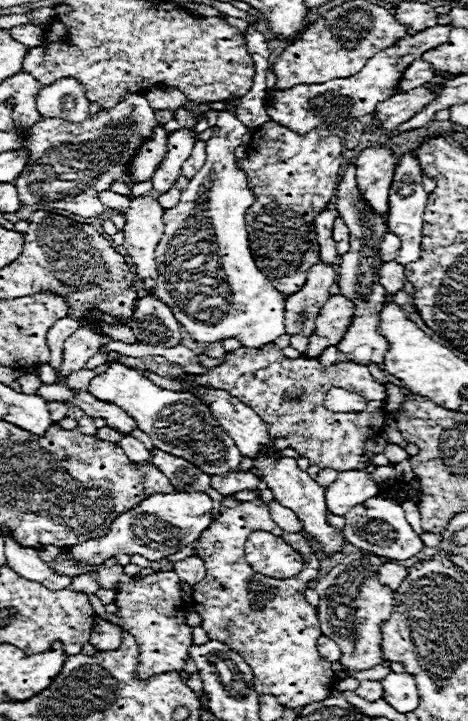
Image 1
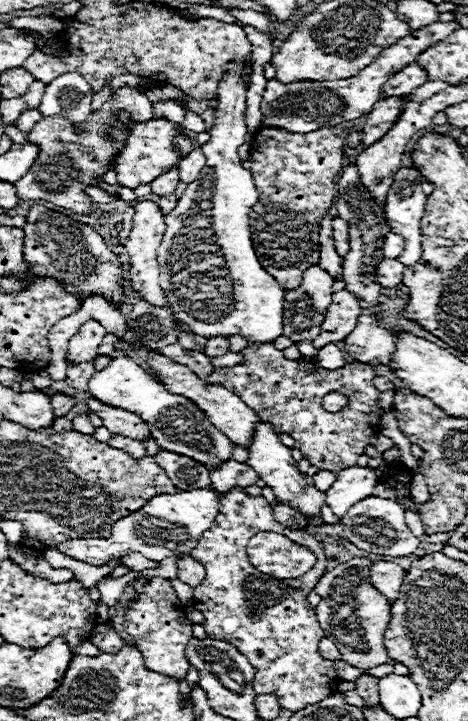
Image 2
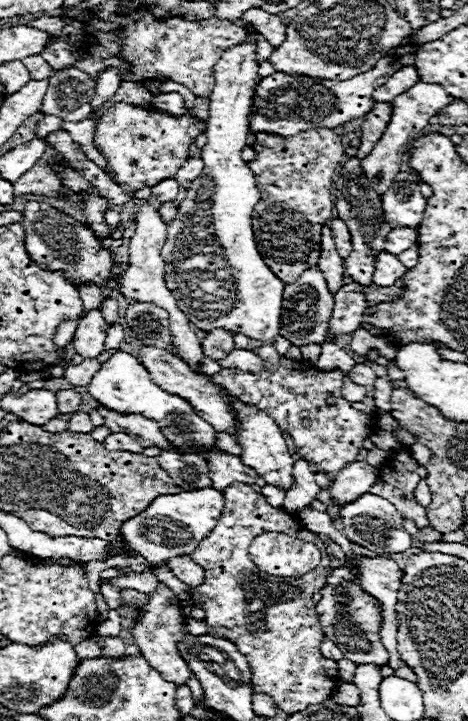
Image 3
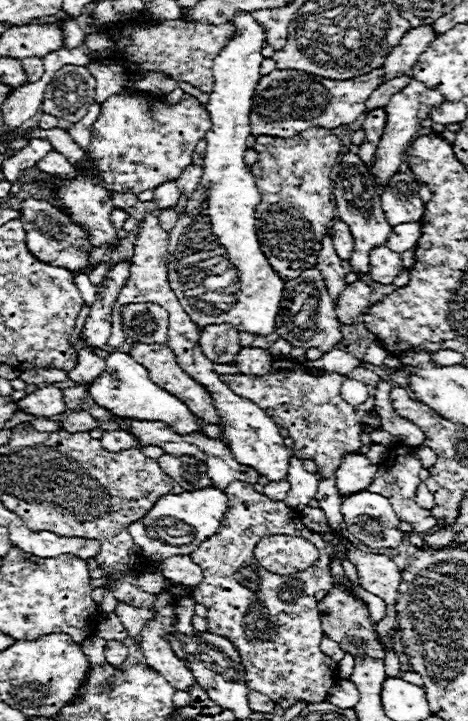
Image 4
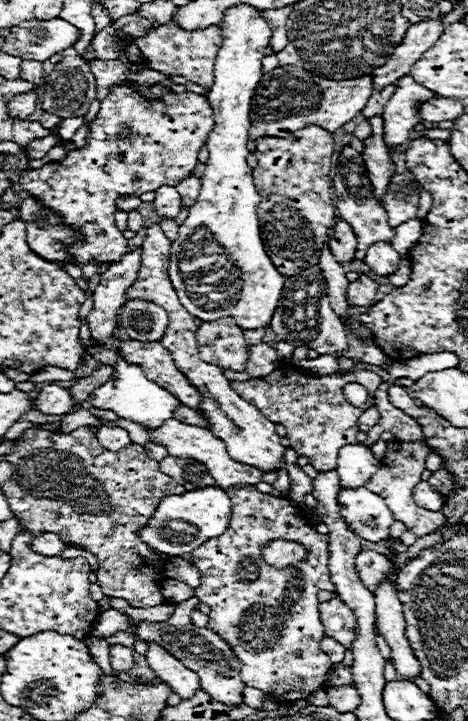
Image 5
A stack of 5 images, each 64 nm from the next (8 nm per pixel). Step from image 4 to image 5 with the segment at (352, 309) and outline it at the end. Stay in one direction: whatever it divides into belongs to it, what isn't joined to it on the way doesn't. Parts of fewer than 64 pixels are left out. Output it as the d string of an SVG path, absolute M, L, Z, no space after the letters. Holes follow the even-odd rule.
M362 274L356 282L348 284L346 296L352 306L372 306L376 292L378 292L378 282L374 282L370 276Z

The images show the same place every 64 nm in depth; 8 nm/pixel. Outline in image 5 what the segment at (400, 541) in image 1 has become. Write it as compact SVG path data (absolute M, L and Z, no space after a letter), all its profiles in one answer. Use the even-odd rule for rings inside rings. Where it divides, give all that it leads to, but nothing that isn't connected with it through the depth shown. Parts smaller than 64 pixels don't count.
M340 488L338 492L340 516L348 520L356 534L370 542L382 542L388 538L388 528L394 522L392 512L384 504L384 498L376 496L368 488Z

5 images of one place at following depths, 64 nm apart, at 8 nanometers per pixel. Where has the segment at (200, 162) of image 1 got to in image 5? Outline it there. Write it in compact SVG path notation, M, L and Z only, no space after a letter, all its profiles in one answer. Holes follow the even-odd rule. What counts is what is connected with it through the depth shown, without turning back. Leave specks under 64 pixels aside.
M188 176L188 180L182 180L180 186L176 186L176 190L178 190L178 194L180 194L182 204L184 204L186 208L190 208L190 206L196 202L198 194L200 194L200 180L198 180L196 176Z

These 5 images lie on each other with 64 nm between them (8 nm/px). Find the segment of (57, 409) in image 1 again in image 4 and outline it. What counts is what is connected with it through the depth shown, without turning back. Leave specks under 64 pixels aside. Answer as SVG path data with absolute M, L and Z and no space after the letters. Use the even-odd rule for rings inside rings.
M84 382L84 384L78 384L78 386L72 386L72 388L64 390L64 398L68 400L68 412L74 412L74 410L80 408L80 404L84 402L90 386L92 386L90 382Z

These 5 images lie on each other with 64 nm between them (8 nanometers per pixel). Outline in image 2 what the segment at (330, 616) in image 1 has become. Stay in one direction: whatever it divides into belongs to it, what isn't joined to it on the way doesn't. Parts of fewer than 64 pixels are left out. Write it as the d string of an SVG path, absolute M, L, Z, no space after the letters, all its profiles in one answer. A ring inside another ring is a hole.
M352 558L326 572L314 588L322 598L316 606L316 616L324 636L340 648L342 660L362 670L390 662L384 648L384 628L390 622L390 604L372 588L372 584L368 584L370 566L372 560L368 558Z

